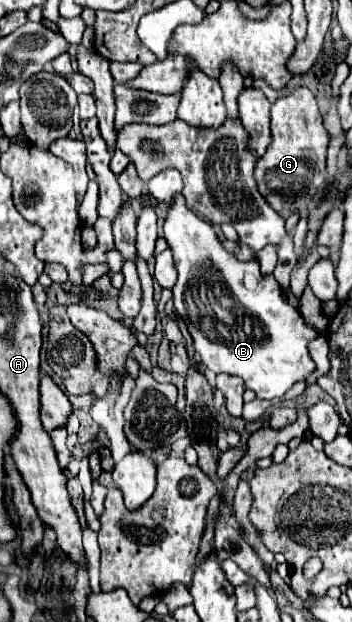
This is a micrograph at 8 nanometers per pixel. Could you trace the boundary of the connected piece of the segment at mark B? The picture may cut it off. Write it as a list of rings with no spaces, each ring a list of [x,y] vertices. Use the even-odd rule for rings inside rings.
[[[183,195],[171,203],[163,231],[173,251],[177,269],[173,303],[177,313],[187,323],[187,329],[195,343],[195,353],[207,369],[213,373],[239,375],[245,387],[255,391],[259,399],[283,397],[295,383],[305,381],[315,371],[315,365],[317,371],[305,381],[307,385],[315,383],[317,375],[329,369],[327,337],[321,335],[321,331],[315,327],[307,325],[299,309],[283,301],[281,285],[273,275],[263,275],[257,261],[243,263],[227,253],[221,247],[213,227],[185,207]],[[215,285],[221,285],[219,289],[223,291],[227,289],[231,299],[221,299],[217,293],[215,299],[219,309],[201,315],[201,323],[191,321],[185,299],[199,299],[201,287],[207,287],[211,291]],[[319,335],[321,339],[317,339]],[[313,339],[315,343],[311,345],[309,355],[309,343]]]

